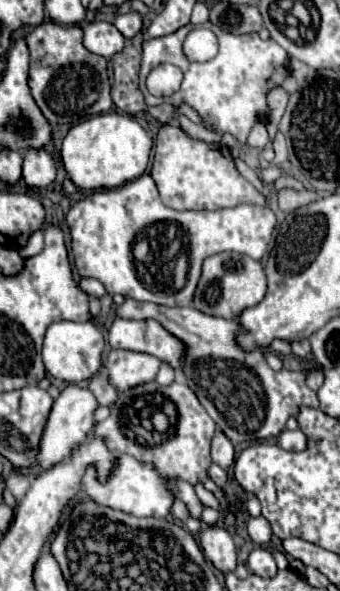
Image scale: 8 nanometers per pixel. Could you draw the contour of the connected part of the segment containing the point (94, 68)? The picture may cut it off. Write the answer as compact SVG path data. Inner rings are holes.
M43 22L35 26L25 40L31 52L29 88L37 106L51 124L75 124L113 108L107 60L91 54L83 46L83 28L79 24L63 26L57 22Z

